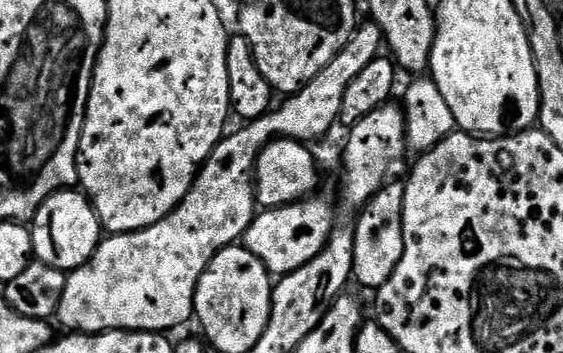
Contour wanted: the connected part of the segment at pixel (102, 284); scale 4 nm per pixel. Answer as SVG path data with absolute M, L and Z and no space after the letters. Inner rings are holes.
M365 20L358 25L353 32L353 38L348 44L341 49L339 56L335 56L335 60L331 60L331 64L327 64L327 68L323 68L323 72L319 72L319 76L315 76L315 80L308 82L302 90L298 90L296 94L290 94L284 99L285 102L281 107L278 105L276 109L268 114L264 114L262 118L255 118L244 123L242 130L226 133L221 143L217 145L211 152L211 156L206 160L204 166L197 171L197 176L193 180L193 187L187 192L187 196L179 203L174 210L163 220L159 220L155 224L151 224L145 230L136 230L130 234L114 234L106 237L101 245L97 247L95 253L90 256L89 261L83 263L78 270L72 271L66 277L65 287L63 288L63 300L59 300L59 308L55 315L56 321L61 321L66 331L80 332L83 334L103 334L106 330L148 330L150 332L170 332L176 326L184 324L188 318L194 317L193 301L195 300L195 292L199 280L203 276L203 272L211 264L211 260L223 248L240 243L244 239L247 228L253 223L255 211L258 209L257 199L255 197L255 167L257 165L257 157L261 155L261 149L264 148L274 138L293 138L296 142L313 144L316 138L321 138L336 122L341 118L341 109L343 108L343 96L347 92L347 86L351 84L351 80L355 80L355 76L359 76L359 72L363 72L363 68L367 68L367 64L371 64L371 60L375 60L383 50L383 35L378 28L376 22Z

